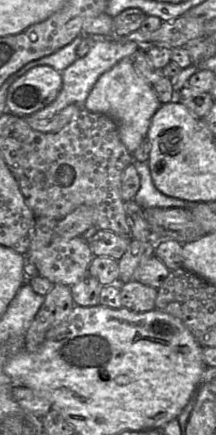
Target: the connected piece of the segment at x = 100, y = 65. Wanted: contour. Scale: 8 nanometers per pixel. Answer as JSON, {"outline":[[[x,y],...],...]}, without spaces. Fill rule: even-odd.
{"outline":[[[113,38],[96,40],[84,57],[77,58],[74,63],[61,72],[62,88],[57,98],[50,105],[30,116],[37,119],[50,118],[71,104],[76,104],[84,108],[84,103],[99,77],[115,66],[120,60],[134,56],[138,50],[139,47],[134,42],[121,43]]]}

